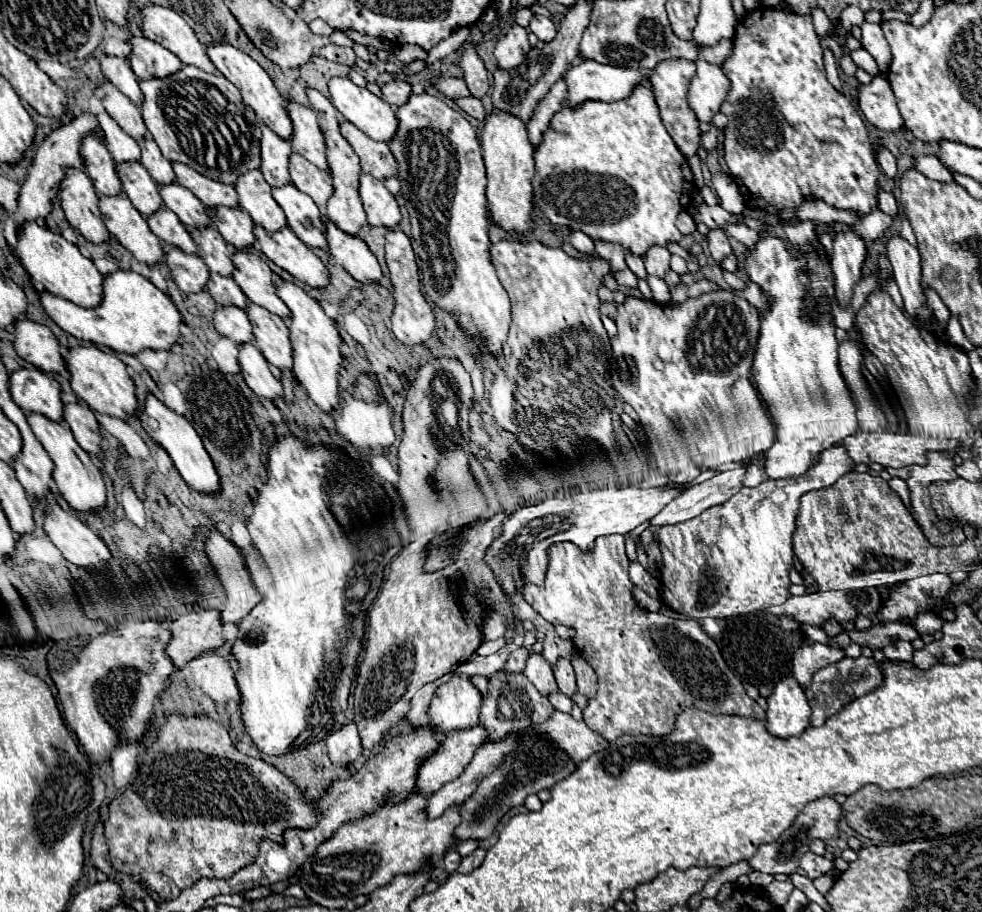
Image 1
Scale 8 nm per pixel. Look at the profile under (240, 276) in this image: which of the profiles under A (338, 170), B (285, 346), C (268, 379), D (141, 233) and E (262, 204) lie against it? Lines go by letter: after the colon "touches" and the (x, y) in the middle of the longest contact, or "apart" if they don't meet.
A: apart
B: touches (268, 310)
C: apart
D: apart
E: apart

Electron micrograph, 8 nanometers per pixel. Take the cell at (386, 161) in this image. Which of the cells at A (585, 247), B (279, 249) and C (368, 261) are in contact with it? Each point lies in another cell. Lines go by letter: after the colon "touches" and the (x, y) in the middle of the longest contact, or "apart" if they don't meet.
A: apart
B: apart
C: apart

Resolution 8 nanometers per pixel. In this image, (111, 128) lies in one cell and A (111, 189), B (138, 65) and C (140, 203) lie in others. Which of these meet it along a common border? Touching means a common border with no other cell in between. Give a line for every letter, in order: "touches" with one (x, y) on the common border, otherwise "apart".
A: touches (108, 149)
B: apart
C: touches (127, 162)

